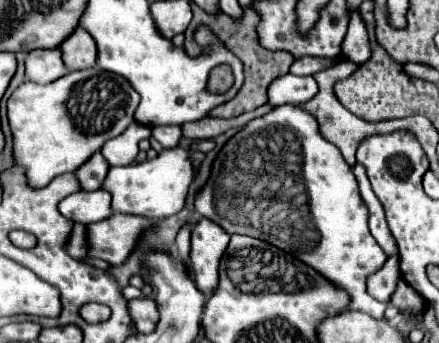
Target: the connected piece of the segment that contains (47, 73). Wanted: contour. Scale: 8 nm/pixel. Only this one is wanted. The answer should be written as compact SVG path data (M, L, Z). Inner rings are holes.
M35 49L25 57L25 79L33 83L49 83L67 73L59 49Z

